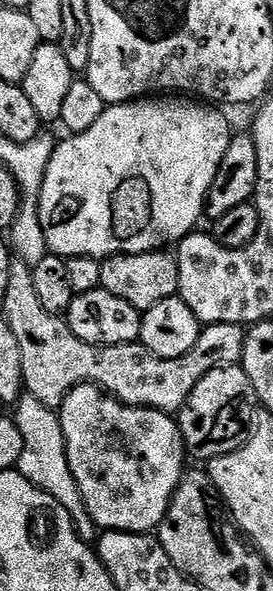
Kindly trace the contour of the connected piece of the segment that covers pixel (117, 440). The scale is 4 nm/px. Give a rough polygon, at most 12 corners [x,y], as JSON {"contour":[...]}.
{"contour":[[78,385],[58,414],[101,532],[155,532],[186,470],[169,412]]}

